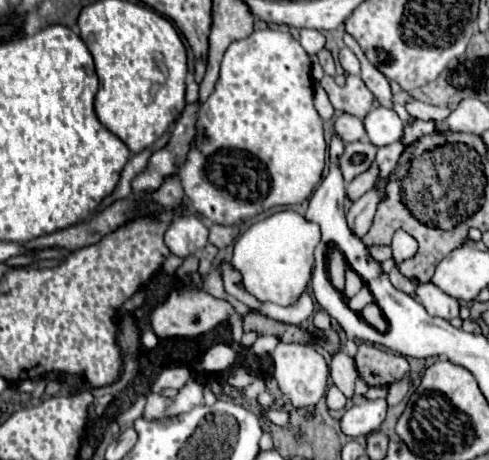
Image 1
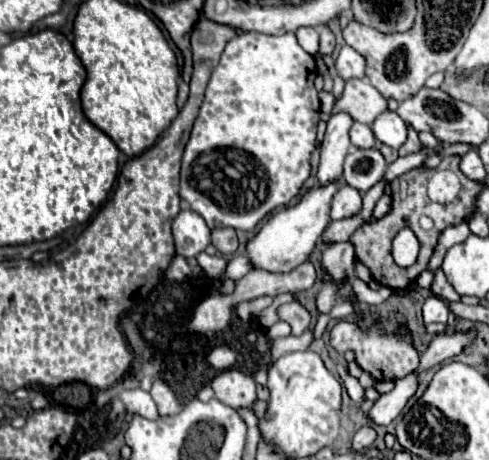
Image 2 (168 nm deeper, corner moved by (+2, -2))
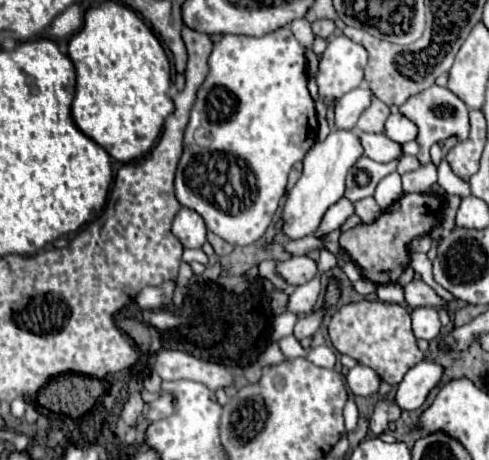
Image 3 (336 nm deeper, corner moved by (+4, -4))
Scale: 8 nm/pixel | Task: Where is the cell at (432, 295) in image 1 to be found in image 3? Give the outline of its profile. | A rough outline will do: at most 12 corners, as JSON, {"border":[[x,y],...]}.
{"border":[[416,308],[412,330],[416,338],[434,340],[440,334],[436,308]]}

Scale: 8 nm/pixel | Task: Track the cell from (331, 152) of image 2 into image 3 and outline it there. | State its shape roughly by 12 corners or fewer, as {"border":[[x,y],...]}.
{"border":[[366,86],[344,94],[336,102],[336,128],[354,130],[370,104]]}

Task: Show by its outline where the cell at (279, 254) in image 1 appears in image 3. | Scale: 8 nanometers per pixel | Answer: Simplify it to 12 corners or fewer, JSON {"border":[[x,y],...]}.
{"border":[[332,130],[304,156],[282,212],[288,240],[318,230],[362,156],[358,134]]}

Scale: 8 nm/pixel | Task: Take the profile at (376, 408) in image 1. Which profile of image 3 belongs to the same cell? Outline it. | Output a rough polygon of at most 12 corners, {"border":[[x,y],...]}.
{"border":[[422,360],[406,372],[394,404],[416,410],[440,382],[442,366]]}

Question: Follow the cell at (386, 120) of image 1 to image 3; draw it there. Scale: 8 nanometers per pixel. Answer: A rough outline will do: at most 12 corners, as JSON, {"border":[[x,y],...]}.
{"border":[[390,114],[384,134],[404,144],[416,138],[418,128],[402,114]]}

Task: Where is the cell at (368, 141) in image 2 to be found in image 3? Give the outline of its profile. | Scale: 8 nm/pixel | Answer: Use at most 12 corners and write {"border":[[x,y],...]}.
{"border":[[360,134],[364,156],[390,162],[400,156],[400,144],[380,134]]}

